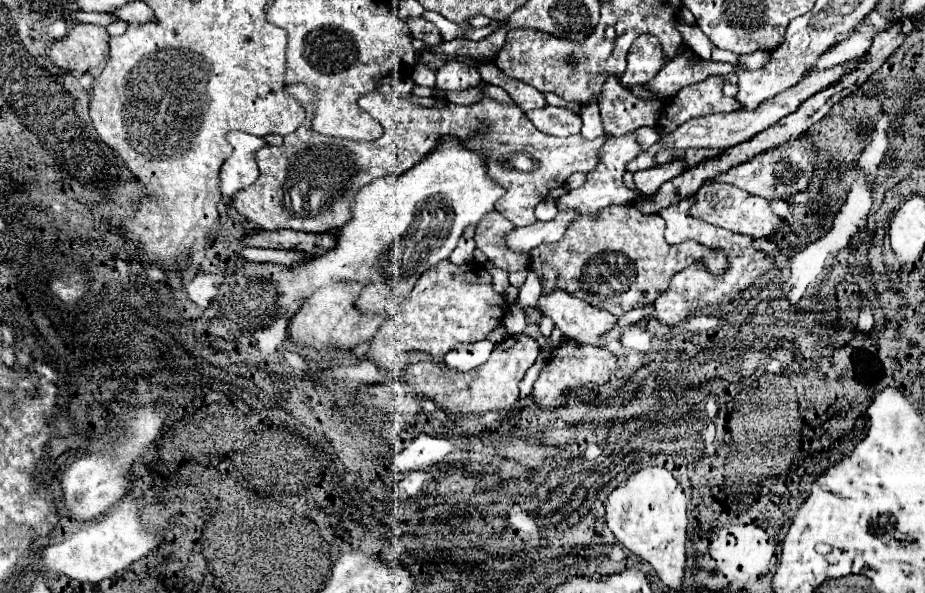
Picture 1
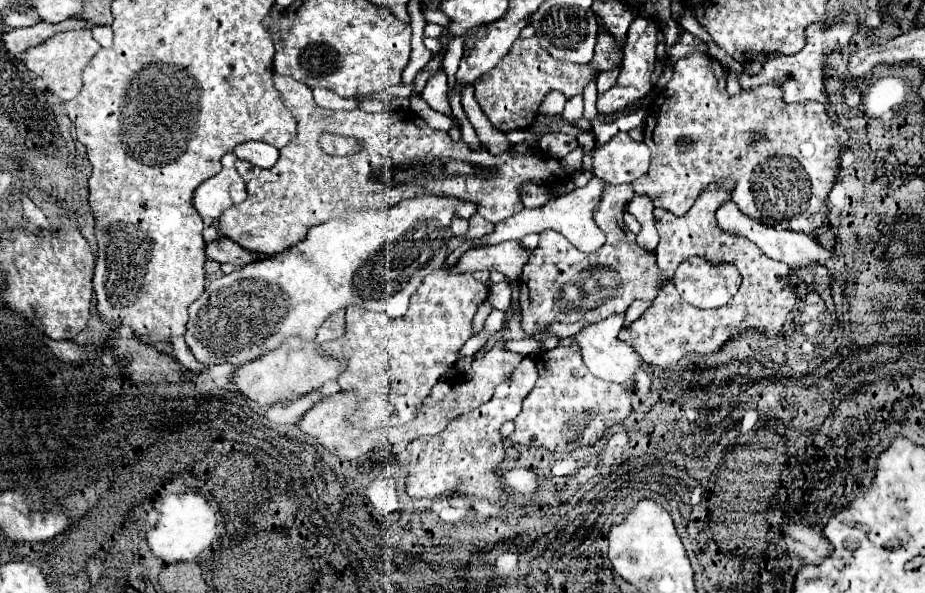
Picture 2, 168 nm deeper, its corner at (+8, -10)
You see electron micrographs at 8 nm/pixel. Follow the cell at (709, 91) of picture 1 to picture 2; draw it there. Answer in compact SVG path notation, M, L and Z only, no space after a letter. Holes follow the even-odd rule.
M692 52L674 64L674 78L646 110L644 142L650 148L652 158L648 174L632 184L634 192L638 196L648 196L658 208L684 216L704 186L716 182L716 178L736 178L732 200L742 214L748 214L772 228L812 234L828 218L826 200L832 186L838 182L840 154L846 150L850 134L846 130L838 130L824 106L818 102L786 104L782 100L782 88L772 84L730 96L726 92L726 76L728 72L724 66L706 52ZM760 130L768 130L768 138L756 136ZM678 142L688 142L690 146L680 150L676 146Z

